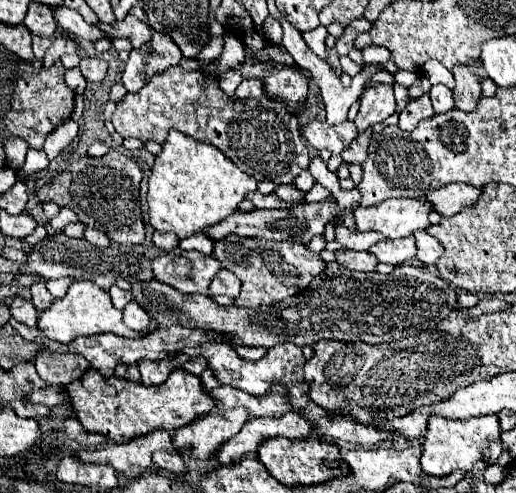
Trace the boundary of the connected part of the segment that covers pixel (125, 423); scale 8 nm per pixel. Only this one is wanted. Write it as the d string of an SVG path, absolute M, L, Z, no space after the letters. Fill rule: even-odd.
M184 369L174 371L166 383L146 387L118 377L102 377L98 371L86 371L86 375L66 387L70 401L76 409L76 417L82 427L90 433L102 433L116 443L128 443L130 439L142 437L156 429L174 431L196 417L206 415L216 407L216 401L204 391L200 377L190 375Z

